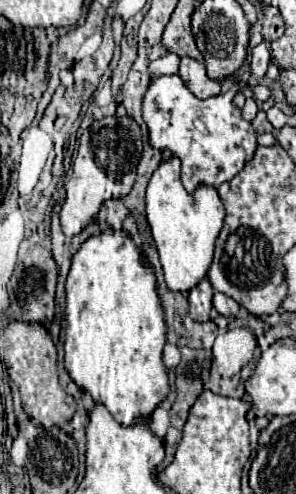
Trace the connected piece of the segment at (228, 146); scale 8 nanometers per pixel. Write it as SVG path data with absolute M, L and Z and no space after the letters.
M181 76L153 78L143 98L143 120L149 128L149 142L153 148L171 150L181 158L183 186L193 192L197 184L209 184L219 188L231 180L253 158L257 150L257 132L243 120L241 110L233 104L235 90L199 100L183 84Z

